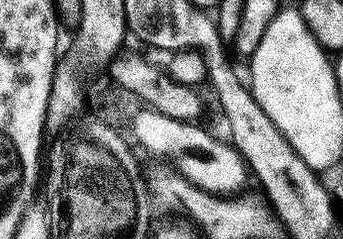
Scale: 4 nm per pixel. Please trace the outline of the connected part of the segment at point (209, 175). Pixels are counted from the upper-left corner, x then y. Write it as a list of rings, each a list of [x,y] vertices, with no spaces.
[[[141,109],[137,112],[132,120],[134,126],[134,134],[141,146],[156,156],[182,156],[184,154],[198,154],[200,156],[188,156],[185,158],[182,168],[180,167],[181,175],[185,177],[190,184],[196,185],[208,192],[219,195],[230,196],[239,193],[248,178],[248,168],[245,168],[245,159],[239,155],[237,151],[227,141],[220,141],[214,138],[208,131],[200,127],[199,123],[191,121],[183,121],[174,118],[168,118],[167,115],[160,114],[154,109]]]

